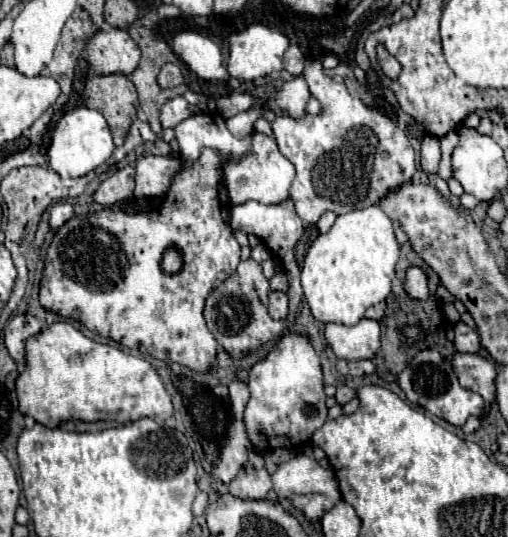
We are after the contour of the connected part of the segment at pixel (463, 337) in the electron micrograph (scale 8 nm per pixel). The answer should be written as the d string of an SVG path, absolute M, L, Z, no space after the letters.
M459 321L455 325L455 341L453 343L459 353L479 353L479 349L481 349L477 331L471 329L469 325L465 325L463 321Z

